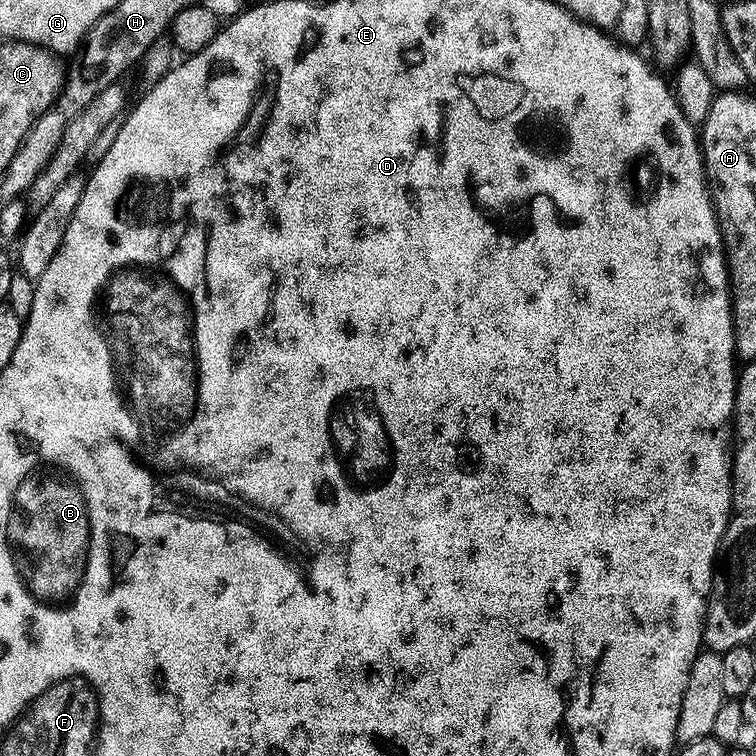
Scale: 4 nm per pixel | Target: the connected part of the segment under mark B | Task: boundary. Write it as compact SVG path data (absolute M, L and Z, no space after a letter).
M32 456L28 472L16 480L16 488L8 492L8 512L4 512L4 548L8 548L8 560L12 560L12 572L24 588L24 596L48 612L72 612L80 592L84 592L84 580L88 580L88 568L92 568L92 544L96 544L96 524L92 524L92 500L88 500L88 488L84 488L84 476L64 464L64 460L52 460L52 456Z

